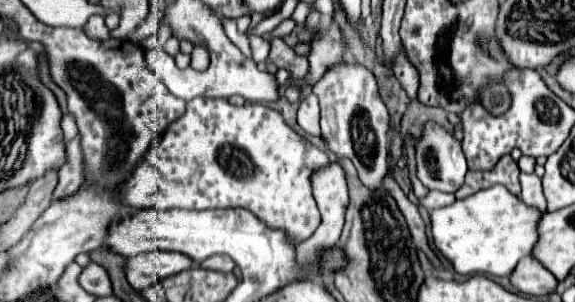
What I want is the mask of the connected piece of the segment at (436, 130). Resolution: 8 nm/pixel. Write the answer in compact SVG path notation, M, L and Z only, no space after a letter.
M434 121L424 123L424 131L416 141L416 169L418 169L418 179L424 183L424 187L438 189L444 193L454 193L464 183L464 175L468 171L462 145L454 137L454 133L442 127L440 123Z

